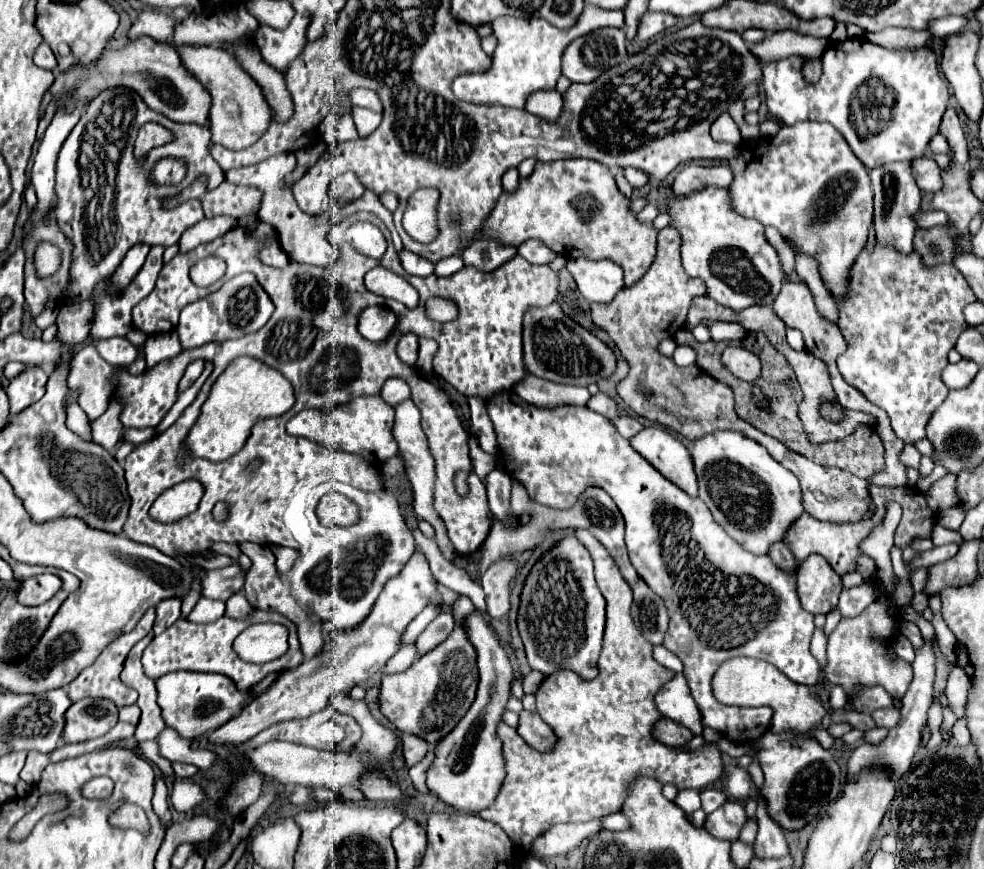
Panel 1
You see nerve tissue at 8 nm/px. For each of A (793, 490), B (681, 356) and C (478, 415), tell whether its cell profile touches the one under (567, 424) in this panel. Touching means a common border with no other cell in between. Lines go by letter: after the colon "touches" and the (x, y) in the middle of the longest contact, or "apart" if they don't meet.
A: touches (726, 531)
B: apart
C: touches (492, 426)

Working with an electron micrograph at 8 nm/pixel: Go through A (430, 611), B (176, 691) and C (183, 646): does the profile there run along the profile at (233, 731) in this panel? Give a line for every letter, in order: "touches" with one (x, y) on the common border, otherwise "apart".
A: touches (411, 622)
B: touches (230, 717)
C: touches (294, 667)

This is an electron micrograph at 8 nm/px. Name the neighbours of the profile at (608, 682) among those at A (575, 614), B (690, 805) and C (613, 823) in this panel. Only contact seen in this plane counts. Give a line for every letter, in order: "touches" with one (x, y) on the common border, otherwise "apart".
A: touches (604, 616)
B: touches (689, 788)
C: touches (610, 813)

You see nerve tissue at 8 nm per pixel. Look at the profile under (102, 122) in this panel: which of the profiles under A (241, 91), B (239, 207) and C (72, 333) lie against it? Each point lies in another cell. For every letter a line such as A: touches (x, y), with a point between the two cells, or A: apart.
A: touches (210, 132)
B: touches (217, 186)
C: touches (76, 303)

